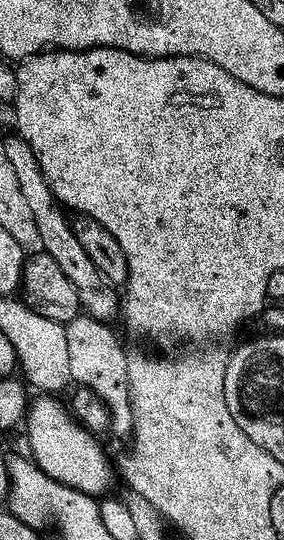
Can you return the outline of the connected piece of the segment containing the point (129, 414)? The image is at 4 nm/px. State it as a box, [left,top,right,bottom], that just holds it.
[65,313,135,429]

